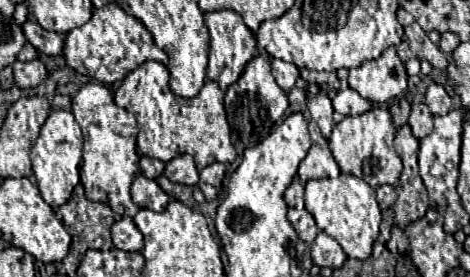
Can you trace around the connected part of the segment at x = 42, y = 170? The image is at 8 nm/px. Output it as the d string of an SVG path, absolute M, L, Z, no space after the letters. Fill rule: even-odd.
M53 110L41 126L41 134L31 148L32 171L37 178L37 188L51 208L65 204L73 188L80 183L81 148L83 136L73 114L67 110Z

